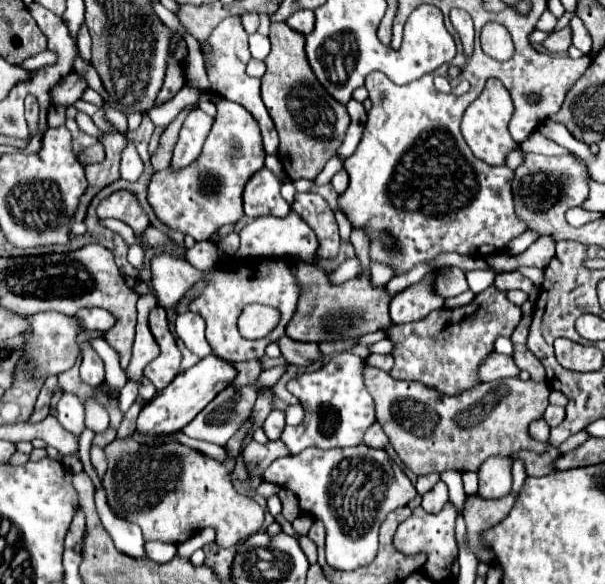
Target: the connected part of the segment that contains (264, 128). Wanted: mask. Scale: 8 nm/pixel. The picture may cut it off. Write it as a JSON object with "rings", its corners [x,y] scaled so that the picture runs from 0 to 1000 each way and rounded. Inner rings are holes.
{"rings":[[[374,29],[370,36],[364,36],[354,50],[354,57],[344,67],[347,74],[347,108],[350,118],[344,122],[344,135],[350,142],[350,159],[374,166],[377,173],[387,173],[393,180],[400,180],[407,190],[417,193],[417,200],[426,207],[430,224],[433,224],[433,238],[436,238],[436,259],[443,265],[453,265],[460,255],[460,228],[456,217],[450,214],[450,200],[443,197],[433,170],[430,170],[430,135],[410,132],[407,125],[407,111],[413,104],[413,87],[410,87],[410,60],[397,43],[393,29]]]}

